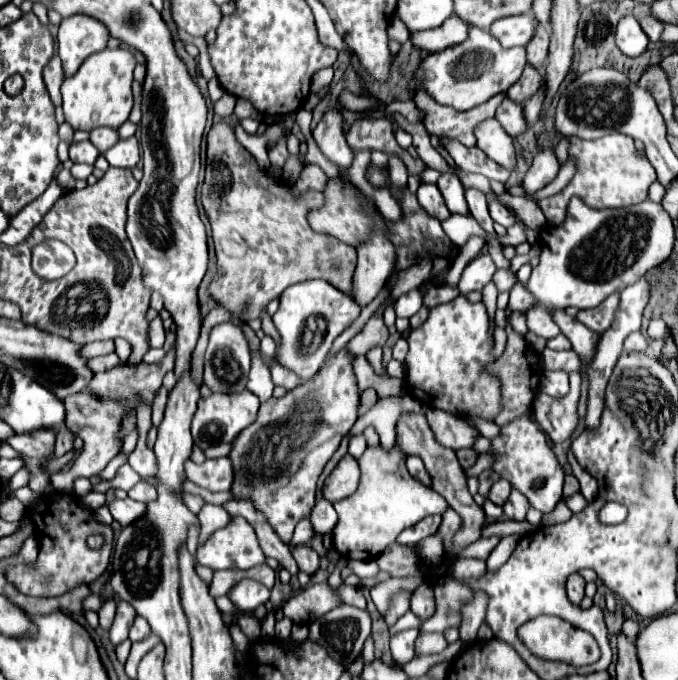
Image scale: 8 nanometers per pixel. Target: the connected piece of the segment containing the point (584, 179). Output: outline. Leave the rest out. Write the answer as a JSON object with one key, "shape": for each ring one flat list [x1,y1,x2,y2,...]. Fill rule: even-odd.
{"shape":[[573,136,570,143,569,155,573,155,577,160,574,178,560,194,538,202,550,227,562,224,564,210,572,196,580,196,590,208,624,208,644,202,648,198,648,186,656,180,656,172,646,158,612,154,612,136,604,136,598,140,580,140]]}

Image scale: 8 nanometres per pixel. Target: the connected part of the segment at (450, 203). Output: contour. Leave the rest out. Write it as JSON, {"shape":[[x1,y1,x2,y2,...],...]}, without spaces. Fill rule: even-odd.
{"shape":[[442,174,442,178,438,180,438,188,446,200,446,206,452,214,462,214,462,216,470,216,466,200,464,200,464,186,462,182,452,176,452,174]]}

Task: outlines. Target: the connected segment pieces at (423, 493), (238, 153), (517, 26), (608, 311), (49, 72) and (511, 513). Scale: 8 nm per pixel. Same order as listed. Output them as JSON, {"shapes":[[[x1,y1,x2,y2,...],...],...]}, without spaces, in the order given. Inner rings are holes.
{"shapes":[[[380,444,374,448,368,446,366,452,358,458,358,466,358,490,334,504,338,512,338,524,332,530,332,544,334,550,344,558,374,560,388,544,398,538,404,528,414,526,426,516,444,514,448,508,448,502,440,494,434,494,434,490,420,486,420,482,408,474,406,454,398,444,394,444,392,450,384,450]],[[228,124,212,126,206,144,208,160,202,184,202,206,210,218,218,258,218,272,210,282,210,294,234,314,248,306,246,320,258,318,262,308,288,286,314,278,322,278,344,294,350,294,356,250,308,228,306,214,318,208,324,196,316,190,294,196,292,188,256,164]],[[520,14,496,20,490,26,490,32,504,48,512,48,512,46,526,46,528,40,532,38,534,28,536,20,530,14]],[[612,294,612,296,608,296,600,306,590,308,590,310,580,310,576,318,578,318,586,328,590,328,590,330,594,330,594,332,604,332,604,330,608,330,610,324,612,324,612,320,614,320,618,302,620,302,618,296,620,296,620,294]],[[54,54,50,64,44,68,44,84,50,92,50,98,54,102,54,106,62,104,62,98,60,98,60,86,64,82,64,70,62,70,62,62,60,58]],[[512,488,512,494,508,498,508,502,502,506,506,518,514,518,516,521,524,521,526,512,530,509,531,505,526,496,522,496,520,490]]]}

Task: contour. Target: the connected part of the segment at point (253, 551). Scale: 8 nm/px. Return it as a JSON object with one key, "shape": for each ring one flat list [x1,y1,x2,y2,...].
{"shape":[[232,516,228,526,216,530,202,546,198,546,196,560,212,570,252,568,262,564,264,552,256,544,254,528,242,516]]}

